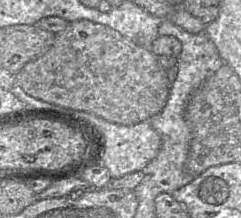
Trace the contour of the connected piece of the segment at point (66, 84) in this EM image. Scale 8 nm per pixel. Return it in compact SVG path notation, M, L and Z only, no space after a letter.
M79 20L69 23L66 29L56 33L54 43L49 51L42 57L25 64L16 75L16 83L20 85L27 94L42 101L76 111L88 112L116 124L135 125L147 121L153 116L161 113L167 104L172 84L169 82L167 70L160 65L158 56L160 55L155 55L149 48L135 44L109 26L94 23L89 20Z

